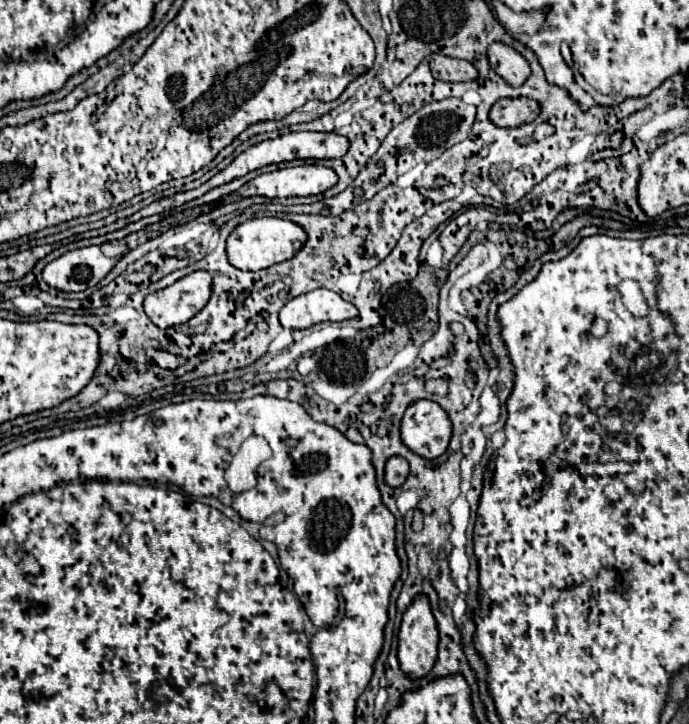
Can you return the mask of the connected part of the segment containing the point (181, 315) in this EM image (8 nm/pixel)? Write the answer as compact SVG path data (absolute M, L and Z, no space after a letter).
M191 272L169 288L149 294L145 298L145 314L159 328L185 324L205 308L211 298L211 288L213 278L209 272Z

